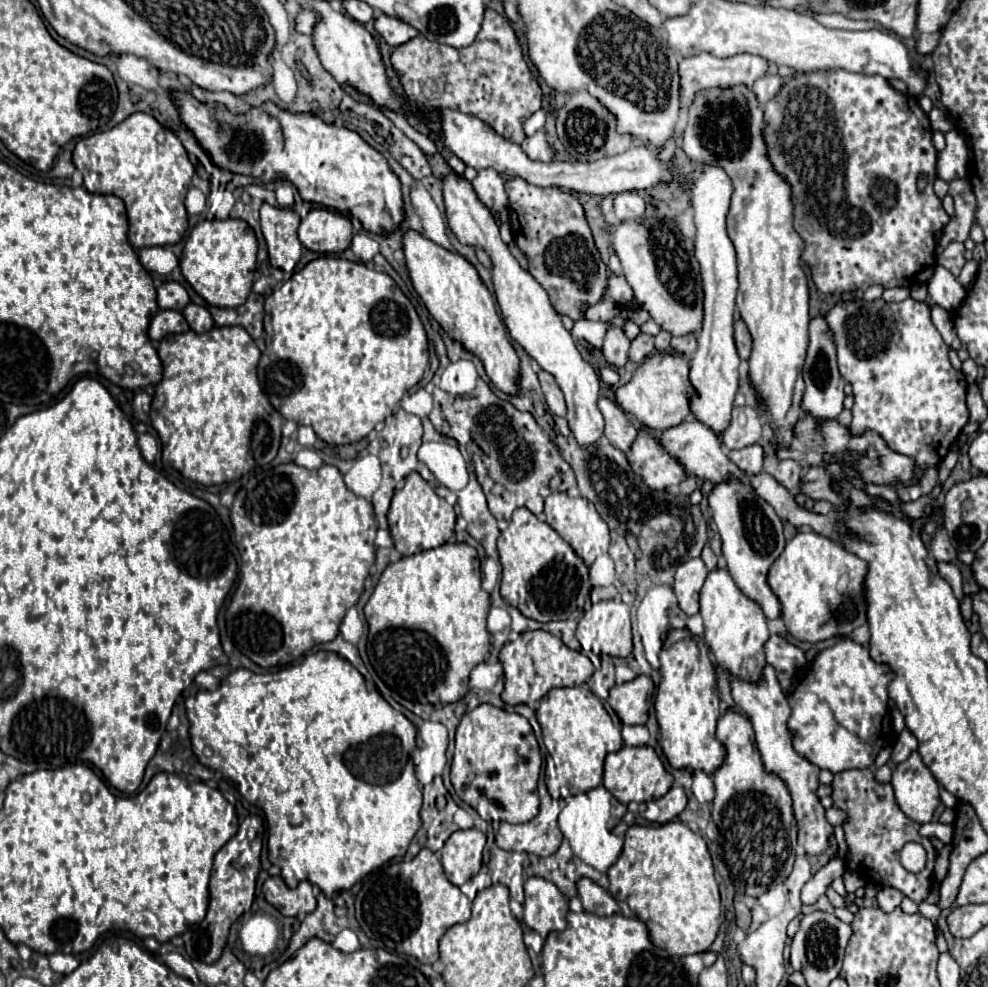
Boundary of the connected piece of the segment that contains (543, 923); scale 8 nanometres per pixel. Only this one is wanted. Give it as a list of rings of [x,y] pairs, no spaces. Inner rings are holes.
[[[529,877],[525,881],[525,925],[537,931],[543,939],[551,931],[561,931],[567,927],[565,915],[569,913],[567,899],[563,893],[541,877]]]

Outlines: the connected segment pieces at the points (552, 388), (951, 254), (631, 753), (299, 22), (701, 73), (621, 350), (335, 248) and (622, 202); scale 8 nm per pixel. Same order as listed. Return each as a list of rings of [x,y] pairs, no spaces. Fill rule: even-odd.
[[[539,373],[539,381],[541,381],[541,387],[543,387],[543,395],[545,395],[545,401],[549,405],[549,409],[559,415],[559,417],[565,417],[567,413],[567,407],[565,407],[565,399],[563,399],[563,393],[559,389],[559,385],[553,381],[553,375],[549,373]]]
[[[953,241],[953,243],[949,243],[949,245],[943,249],[943,253],[937,257],[937,263],[939,263],[941,267],[949,269],[949,271],[951,271],[951,273],[957,277],[957,275],[961,273],[963,265],[965,265],[963,251],[965,251],[963,243],[957,243],[957,241]]]
[[[643,745],[643,747],[621,747],[619,751],[609,753],[607,759],[605,759],[603,785],[623,805],[627,805],[629,801],[643,803],[643,801],[659,799],[671,789],[671,783],[673,783],[673,775],[665,771],[659,755],[649,745]]]
[[[301,11],[301,13],[295,17],[295,31],[303,33],[303,35],[309,35],[309,33],[313,31],[315,21],[317,21],[317,15],[315,15],[315,13]]]
[[[699,53],[695,57],[687,57],[679,63],[679,75],[681,75],[681,101],[685,105],[691,105],[695,99],[695,93],[701,89],[711,89],[711,87],[733,87],[739,83],[753,85],[759,77],[765,77],[769,69],[769,61],[763,57],[757,57],[753,53],[739,53],[733,57],[713,57],[709,53]]]
[[[611,327],[607,331],[603,347],[601,347],[601,351],[605,355],[605,361],[615,369],[623,367],[627,363],[629,345],[631,345],[631,341],[625,337],[625,333],[621,329],[617,329],[617,327]]]
[[[323,207],[311,209],[299,225],[299,241],[311,251],[341,253],[351,245],[351,239],[351,221],[345,215]]]
[[[617,193],[613,201],[613,211],[619,221],[633,221],[645,213],[645,201],[637,193]]]

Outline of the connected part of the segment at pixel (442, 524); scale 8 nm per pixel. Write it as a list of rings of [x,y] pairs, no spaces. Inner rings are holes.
[[[411,473],[405,479],[405,487],[395,491],[387,513],[387,521],[389,521],[389,531],[391,531],[395,549],[401,555],[413,555],[425,549],[439,547],[447,543],[449,537],[453,537],[455,509],[443,497],[439,497],[419,473]]]

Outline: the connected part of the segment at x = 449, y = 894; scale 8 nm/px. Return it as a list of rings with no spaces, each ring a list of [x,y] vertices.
[[[421,849],[413,861],[391,863],[369,873],[355,899],[355,915],[371,941],[381,941],[387,947],[389,937],[397,953],[403,949],[403,953],[417,957],[421,963],[435,963],[441,935],[471,917],[471,901],[445,877],[435,853]]]

